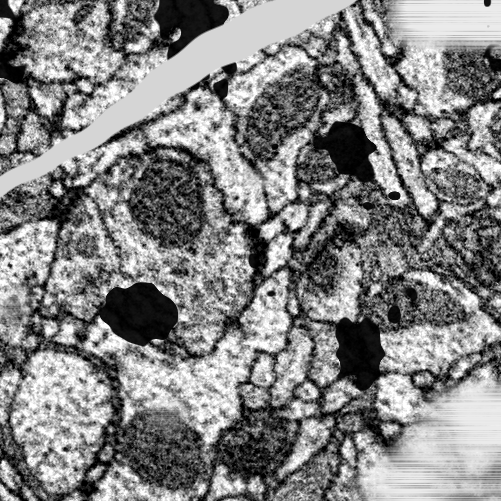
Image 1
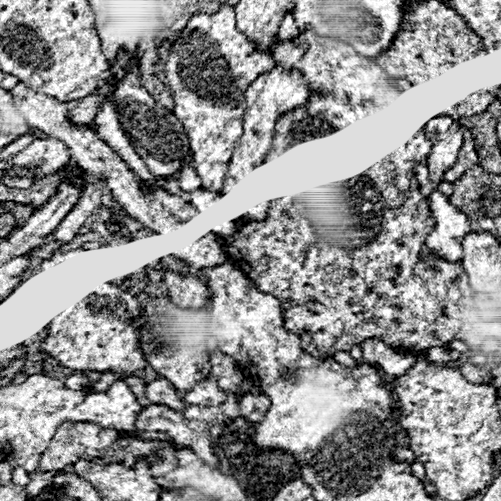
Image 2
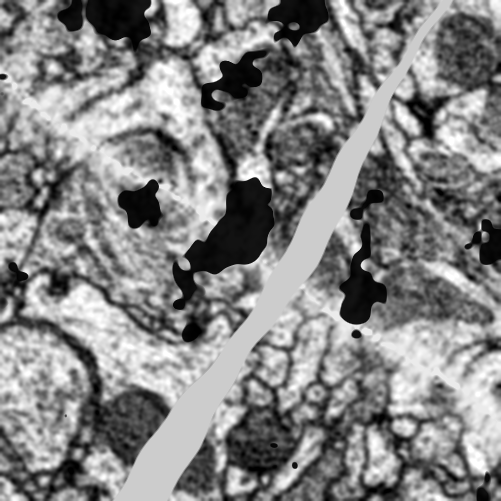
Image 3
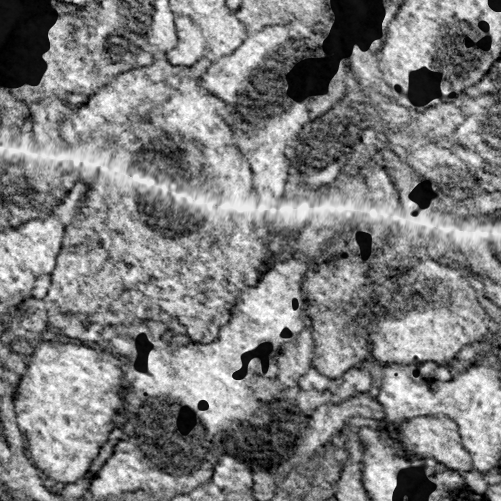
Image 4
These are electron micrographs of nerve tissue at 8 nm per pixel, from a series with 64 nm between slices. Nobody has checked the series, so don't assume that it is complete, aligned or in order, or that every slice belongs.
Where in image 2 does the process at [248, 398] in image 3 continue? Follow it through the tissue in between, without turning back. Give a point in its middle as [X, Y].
[252, 408]

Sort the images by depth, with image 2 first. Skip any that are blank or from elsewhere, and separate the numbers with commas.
2, 4, 1, 3

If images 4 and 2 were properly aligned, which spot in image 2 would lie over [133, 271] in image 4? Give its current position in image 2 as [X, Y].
[388, 286]

